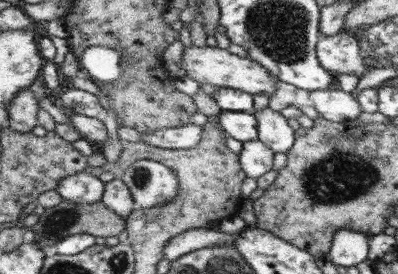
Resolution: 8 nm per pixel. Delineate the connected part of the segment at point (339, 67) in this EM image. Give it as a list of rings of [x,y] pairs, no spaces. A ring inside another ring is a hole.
[[[343,30],[333,36],[321,36],[316,42],[315,56],[321,68],[335,77],[350,74],[360,78],[368,71],[357,36]]]

